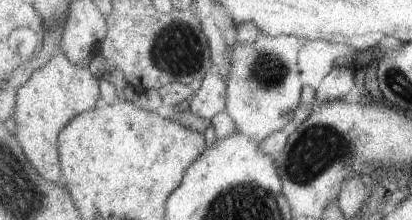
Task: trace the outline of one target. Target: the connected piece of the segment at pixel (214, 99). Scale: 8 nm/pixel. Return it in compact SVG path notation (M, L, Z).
M211 71L202 80L200 88L191 98L190 112L203 119L213 119L219 112L227 110L227 80L221 77L220 72Z

